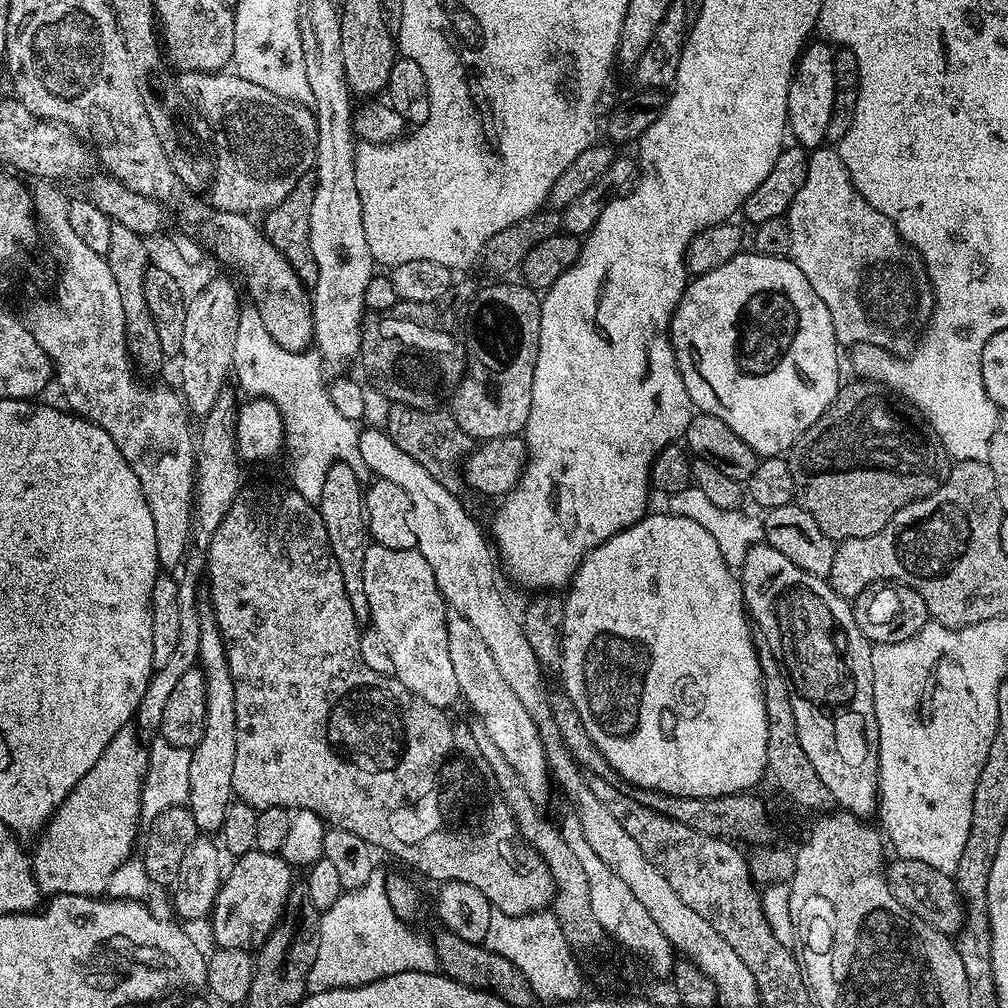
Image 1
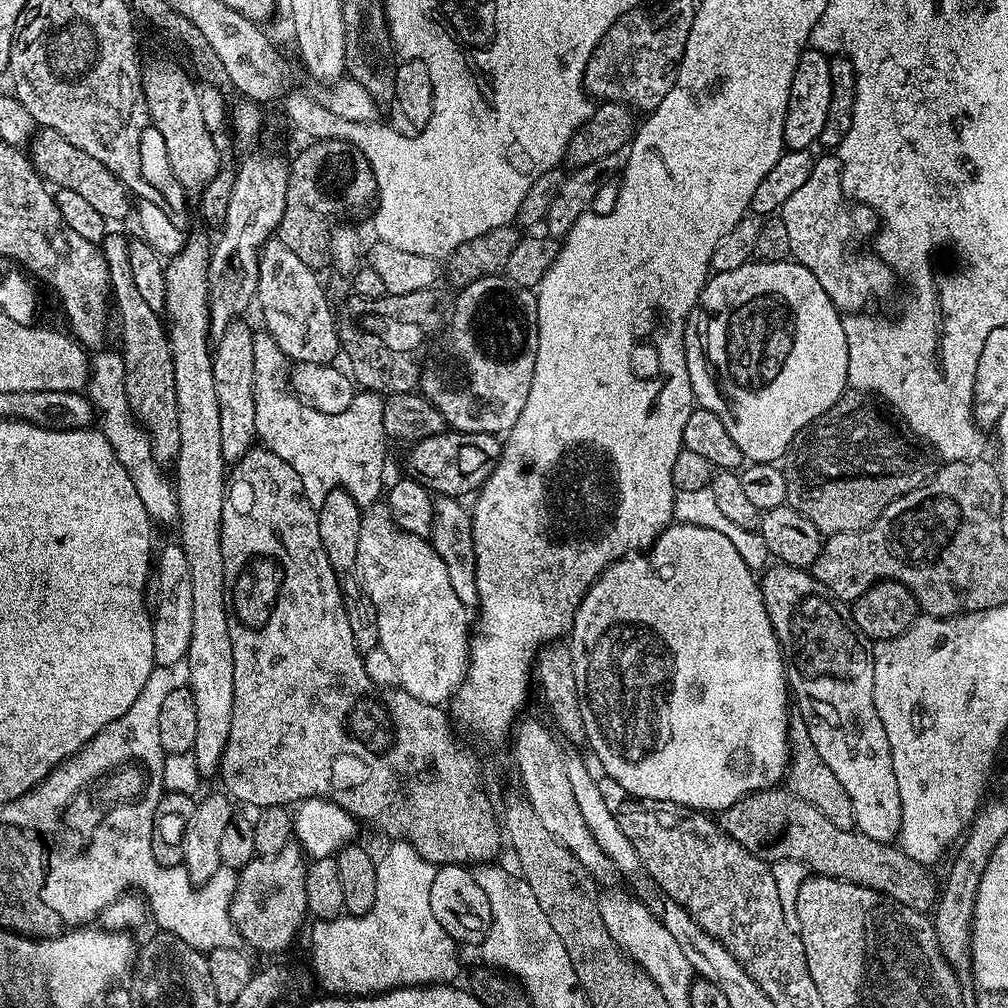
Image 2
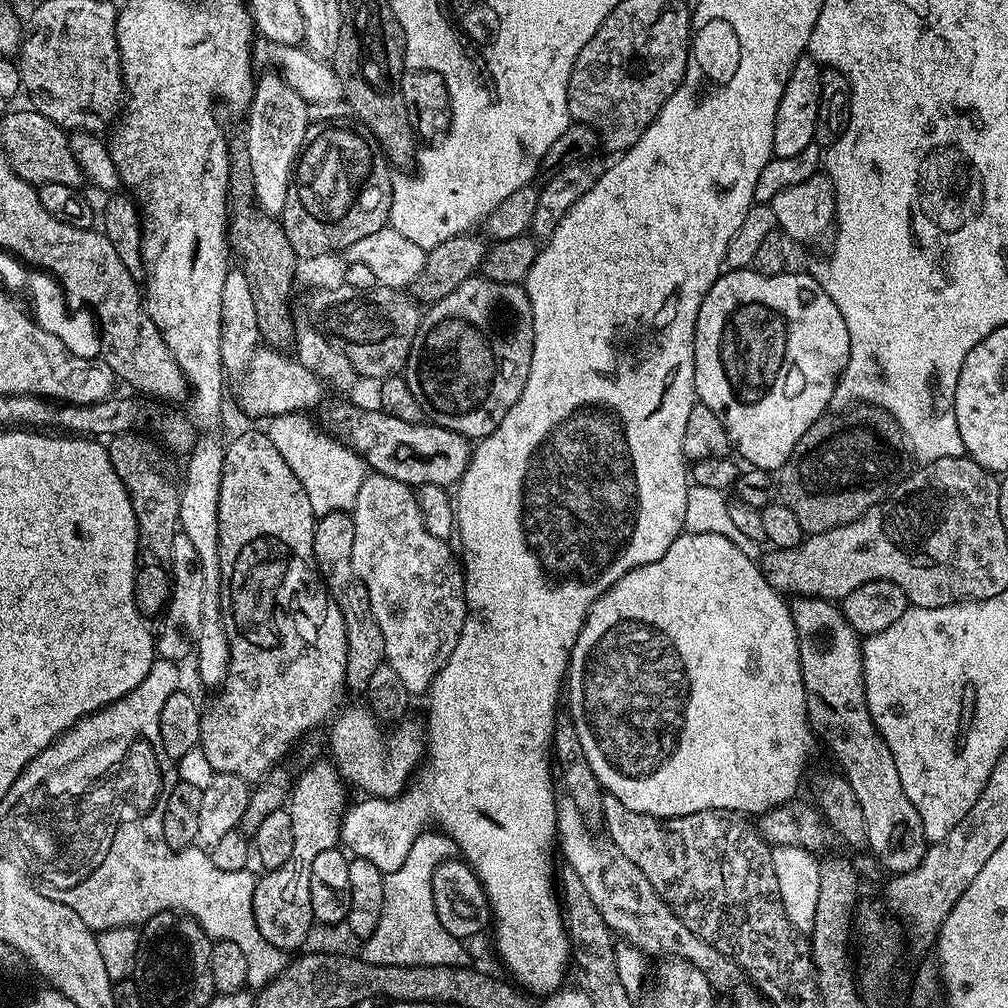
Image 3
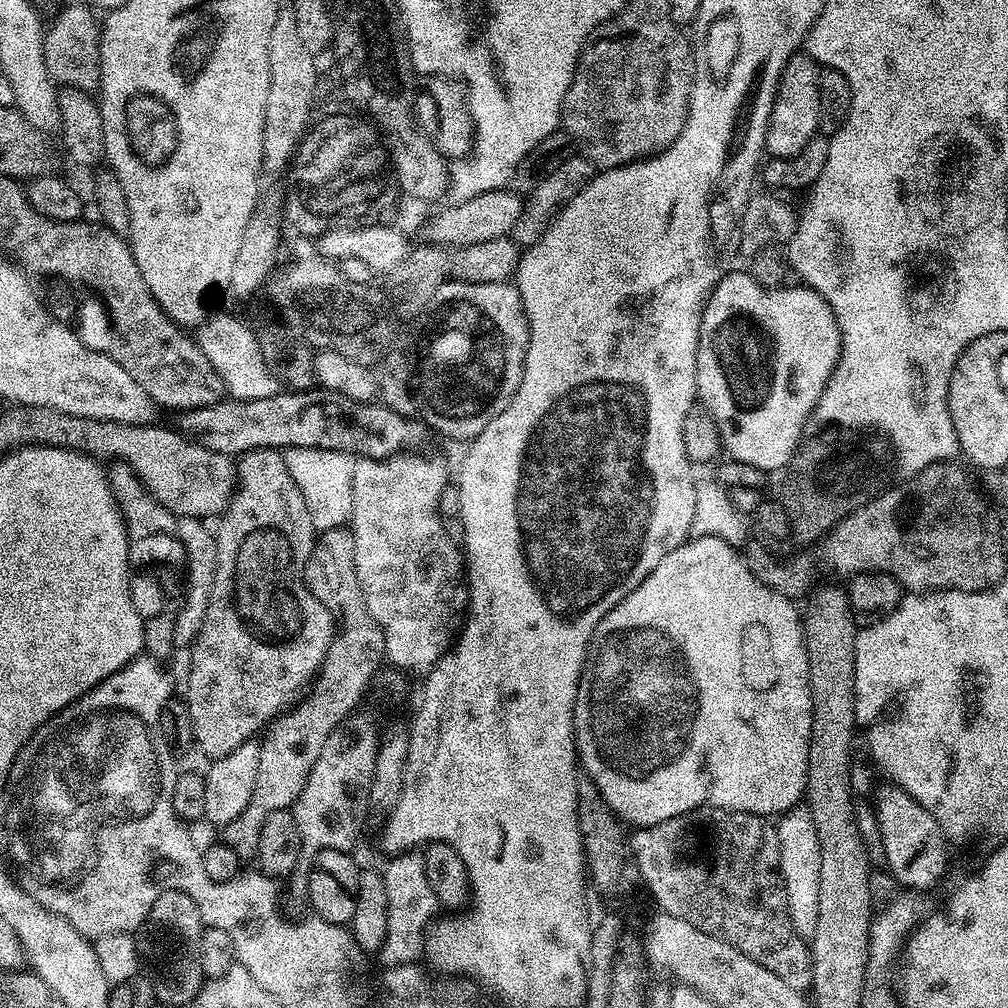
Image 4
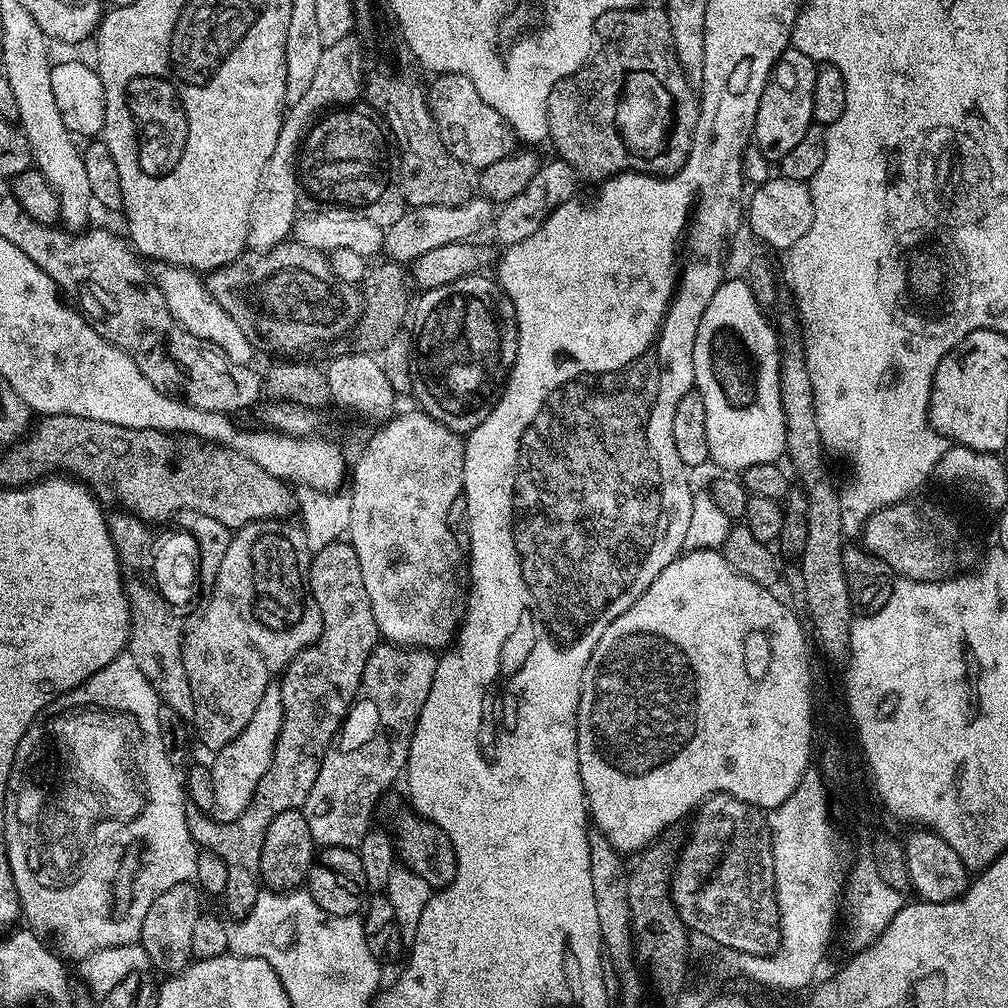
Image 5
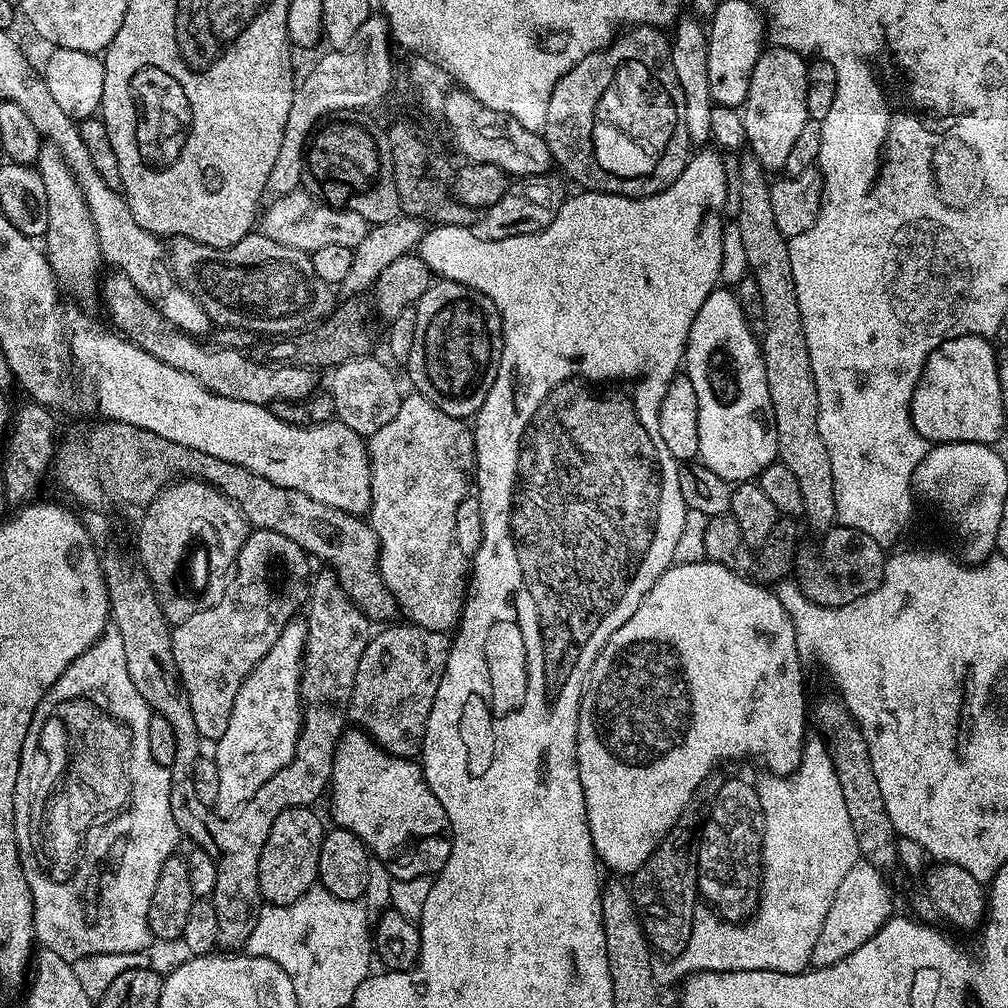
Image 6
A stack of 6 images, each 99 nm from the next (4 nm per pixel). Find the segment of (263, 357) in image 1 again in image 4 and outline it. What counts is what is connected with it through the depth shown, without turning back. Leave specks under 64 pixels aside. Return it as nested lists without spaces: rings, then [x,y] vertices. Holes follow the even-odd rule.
[[[290,448],[283,453],[290,478],[302,490],[310,518],[317,533],[331,528],[343,528],[352,519],[352,483],[356,460],[346,452],[322,450],[321,448]]]

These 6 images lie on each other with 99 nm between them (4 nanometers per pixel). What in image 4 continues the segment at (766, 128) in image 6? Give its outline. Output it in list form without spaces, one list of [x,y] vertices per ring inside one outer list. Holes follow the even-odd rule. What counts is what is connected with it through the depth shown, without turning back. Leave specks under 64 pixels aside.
[[[807,51],[795,52],[788,59],[780,75],[780,85],[772,103],[772,113],[768,119],[768,129],[764,147],[769,157],[798,154],[810,138],[818,134],[818,90],[820,89],[821,65],[817,64]]]

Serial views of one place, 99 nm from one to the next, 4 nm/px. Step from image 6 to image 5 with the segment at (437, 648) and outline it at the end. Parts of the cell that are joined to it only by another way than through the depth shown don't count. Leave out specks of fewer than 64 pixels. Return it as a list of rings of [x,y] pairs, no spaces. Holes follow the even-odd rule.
[[[387,642],[377,643],[370,658],[366,658],[366,670],[362,670],[362,682],[348,710],[348,717],[340,726],[338,739],[322,758],[318,778],[314,778],[314,786],[302,809],[306,826],[310,826],[312,831],[312,840],[320,848],[359,849],[362,838],[373,827],[372,807],[376,804],[376,796],[382,795],[399,776],[401,779],[405,775],[416,723],[422,714],[422,706],[426,706],[430,686],[434,686],[437,659],[435,651],[401,648]]]

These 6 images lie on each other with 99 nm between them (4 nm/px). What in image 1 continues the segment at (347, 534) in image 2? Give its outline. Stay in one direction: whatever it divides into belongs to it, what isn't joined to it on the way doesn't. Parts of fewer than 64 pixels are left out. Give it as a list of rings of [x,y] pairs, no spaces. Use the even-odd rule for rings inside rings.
[[[335,463],[326,470],[326,482],[318,485],[320,500],[318,507],[322,526],[326,526],[326,538],[334,558],[338,558],[338,566],[342,570],[342,582],[348,591],[350,606],[354,610],[357,621],[364,622],[370,617],[370,606],[366,602],[366,590],[362,582],[362,566],[366,558],[366,521],[364,519],[364,492],[357,469],[349,464]]]

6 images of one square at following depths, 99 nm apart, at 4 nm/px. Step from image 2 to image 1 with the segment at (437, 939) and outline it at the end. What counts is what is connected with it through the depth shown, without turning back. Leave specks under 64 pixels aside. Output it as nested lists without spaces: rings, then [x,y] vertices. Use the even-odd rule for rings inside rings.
[[[380,870],[373,871],[370,882],[361,888],[353,888],[340,893],[338,902],[330,906],[320,917],[320,941],[318,958],[310,966],[308,992],[325,992],[335,988],[361,988],[363,984],[390,978],[390,974],[407,972],[440,972],[440,962],[435,943],[411,928],[394,910],[389,896],[389,881],[384,881]]]

